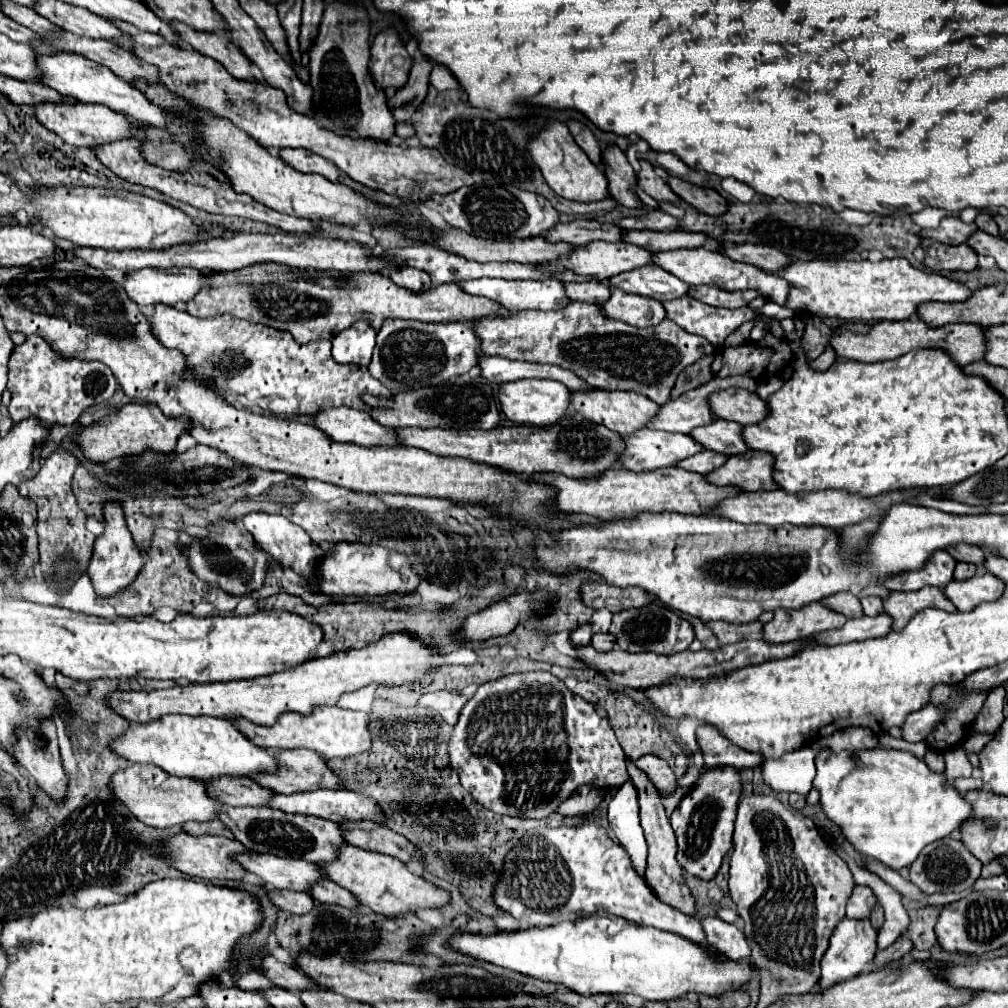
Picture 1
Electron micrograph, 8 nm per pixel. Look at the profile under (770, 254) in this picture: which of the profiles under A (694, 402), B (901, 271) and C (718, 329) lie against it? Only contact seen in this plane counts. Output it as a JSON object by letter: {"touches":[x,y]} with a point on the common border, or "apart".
{"A":"apart","B":{"touches":[784,267]},"C":"apart"}

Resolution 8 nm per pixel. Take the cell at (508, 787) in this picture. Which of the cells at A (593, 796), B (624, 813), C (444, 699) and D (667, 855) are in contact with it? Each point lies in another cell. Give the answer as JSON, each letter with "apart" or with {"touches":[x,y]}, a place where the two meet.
{"A":{"touches":[578,787]},"B":{"touches":[621,784]},"C":{"touches":[460,712]},"D":{"touches":[627,769]}}

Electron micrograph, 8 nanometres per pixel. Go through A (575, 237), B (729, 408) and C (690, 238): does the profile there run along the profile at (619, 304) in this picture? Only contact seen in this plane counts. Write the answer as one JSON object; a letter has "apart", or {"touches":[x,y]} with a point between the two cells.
{"A":"apart","B":"apart","C":"apart"}

